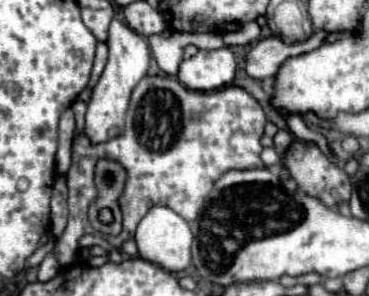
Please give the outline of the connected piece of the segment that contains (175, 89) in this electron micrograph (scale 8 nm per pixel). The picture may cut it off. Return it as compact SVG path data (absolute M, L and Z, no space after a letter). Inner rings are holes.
M164 75L164 77L144 77L132 91L130 97L130 105L128 105L128 113L126 113L126 127L124 133L106 141L106 143L90 143L90 139L86 139L84 133L76 133L74 141L72 141L72 165L68 169L68 225L64 229L64 233L60 235L60 239L56 239L52 255L56 257L56 261L66 267L70 263L76 261L76 255L80 251L80 237L90 233L90 221L88 221L88 205L90 205L97 197L97 190L94 184L94 163L100 157L106 159L114 159L120 161L124 165L124 169L128 171L128 179L126 179L126 187L124 193L120 197L120 207L122 207L122 215L124 215L124 225L122 225L122 233L116 237L106 237L106 241L110 241L112 247L122 249L124 241L134 237L134 231L140 223L140 219L150 211L150 207L154 205L166 205L172 211L176 211L178 215L182 215L186 221L194 221L200 213L202 201L204 197L210 193L210 189L214 187L214 183L230 169L262 169L264 163L260 159L260 139L264 135L264 123L266 123L266 115L262 111L262 107L258 105L258 101L248 95L244 89L228 85L224 89L218 91L192 91L186 89L174 75Z

